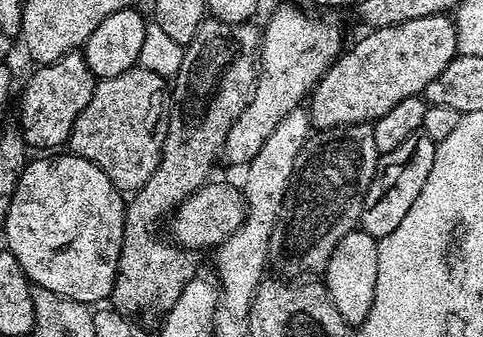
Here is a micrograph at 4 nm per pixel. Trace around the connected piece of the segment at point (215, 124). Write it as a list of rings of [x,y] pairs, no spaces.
[[[207,18],[196,30],[196,38],[185,45],[184,62],[180,62],[178,75],[172,80],[172,103],[169,105],[170,121],[164,138],[162,160],[156,166],[152,178],[129,197],[124,218],[124,238],[120,246],[120,262],[116,270],[114,288],[110,291],[109,303],[120,314],[137,316],[165,317],[176,306],[180,290],[189,282],[192,275],[190,260],[183,249],[173,243],[161,240],[154,231],[158,220],[165,221],[186,197],[198,191],[211,179],[210,167],[214,159],[219,159],[222,143],[226,141],[226,132],[232,130],[236,118],[245,110],[254,98],[254,87],[258,84],[260,67],[260,28],[254,22],[229,24],[223,20]]]

